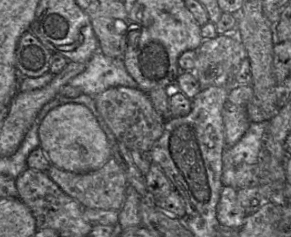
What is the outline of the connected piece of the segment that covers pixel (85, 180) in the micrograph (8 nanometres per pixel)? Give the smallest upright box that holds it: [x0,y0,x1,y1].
[46,157,129,211]

